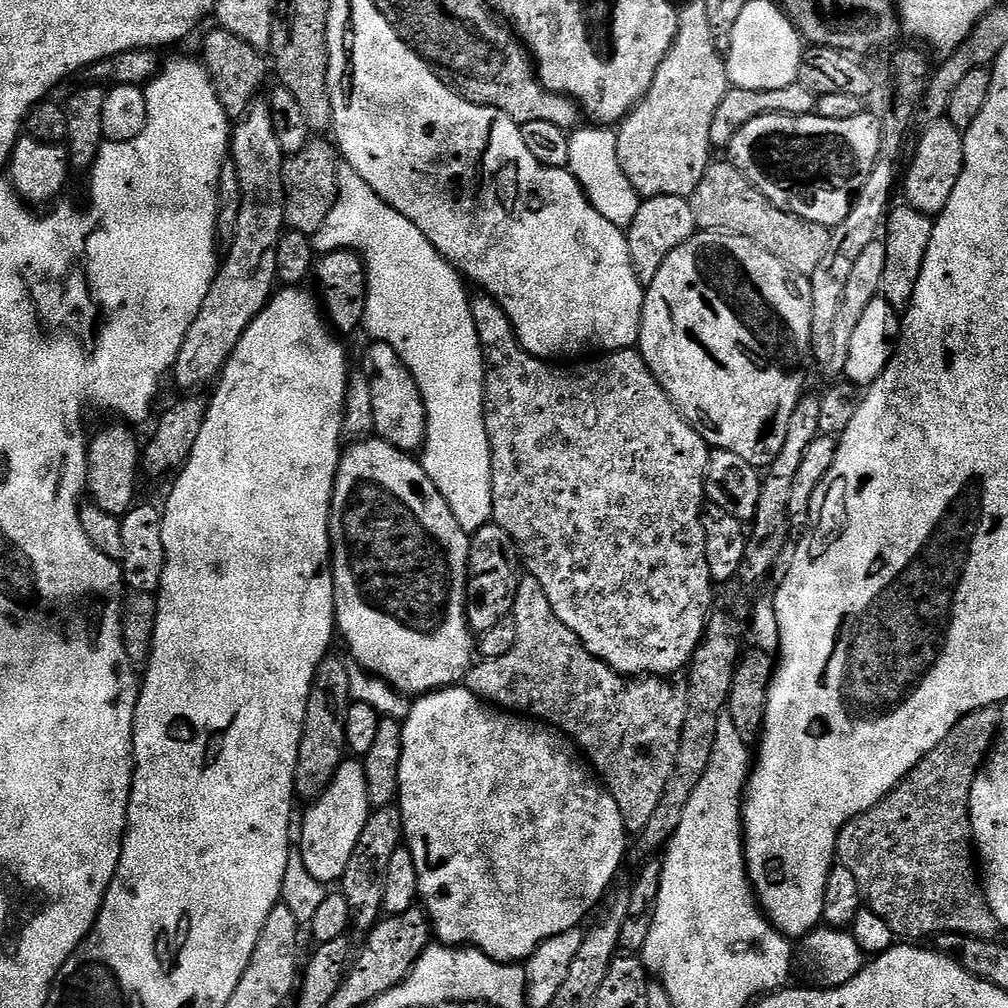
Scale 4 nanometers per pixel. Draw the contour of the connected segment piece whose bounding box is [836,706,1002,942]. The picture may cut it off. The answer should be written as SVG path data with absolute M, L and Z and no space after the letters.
M996 706L966 714L889 796L884 796L882 802L875 804L869 812L856 816L840 829L836 843L839 863L847 866L854 878L858 878L860 894L867 907L886 918L890 930L894 930L898 938L920 942L923 936L950 935L991 940L1001 935L1002 921L994 918L994 910L990 910L988 899L984 897L984 885L978 875L970 818L970 790L995 745L1001 715L1001 709Z

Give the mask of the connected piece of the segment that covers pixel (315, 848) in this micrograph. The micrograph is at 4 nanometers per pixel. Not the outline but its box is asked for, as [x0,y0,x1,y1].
[298,758,370,885]

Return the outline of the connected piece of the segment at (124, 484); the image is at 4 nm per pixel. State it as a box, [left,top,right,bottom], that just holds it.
[86,422,142,518]

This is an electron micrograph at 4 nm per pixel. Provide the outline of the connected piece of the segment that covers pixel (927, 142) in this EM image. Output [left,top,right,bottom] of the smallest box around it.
[902,118,964,218]

